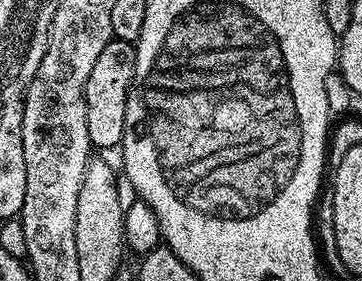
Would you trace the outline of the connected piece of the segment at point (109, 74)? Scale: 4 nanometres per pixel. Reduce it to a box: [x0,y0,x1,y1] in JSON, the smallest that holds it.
[85,38,135,151]

